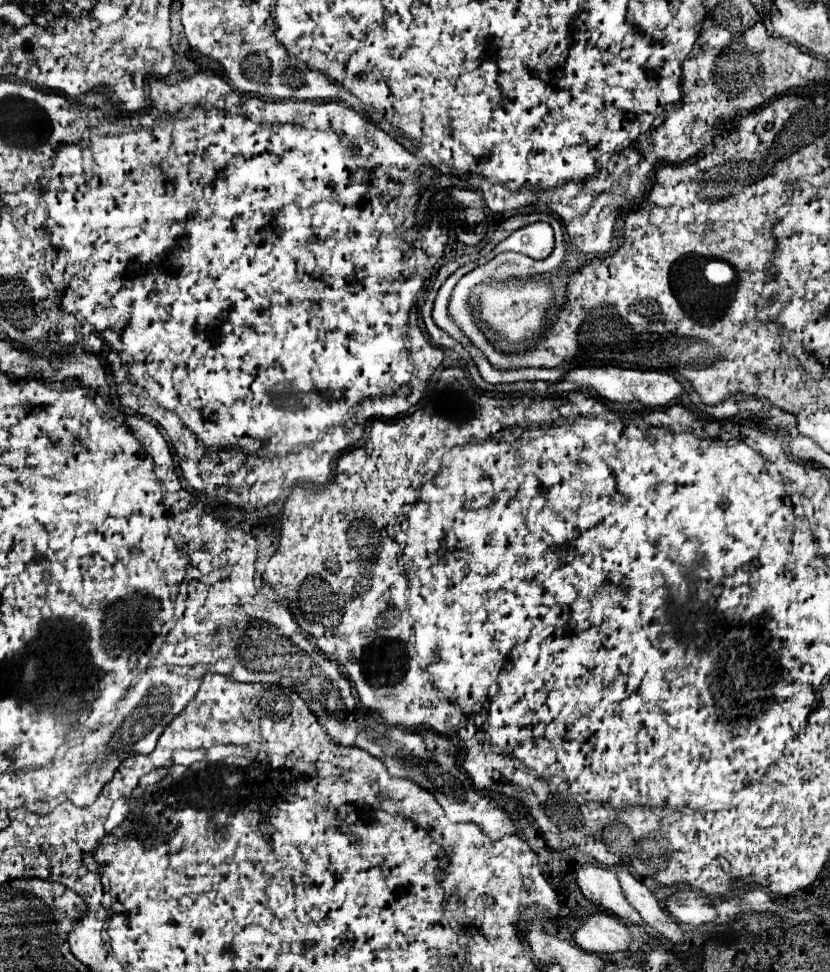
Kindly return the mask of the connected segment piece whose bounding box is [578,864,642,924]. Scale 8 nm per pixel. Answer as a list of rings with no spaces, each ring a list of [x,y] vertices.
[[[586,864],[578,870],[578,886],[586,900],[594,902],[596,906],[602,906],[612,916],[628,920],[632,924],[642,924],[642,918],[636,912],[636,908],[628,904],[614,870]]]

